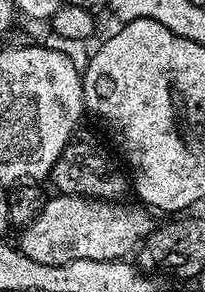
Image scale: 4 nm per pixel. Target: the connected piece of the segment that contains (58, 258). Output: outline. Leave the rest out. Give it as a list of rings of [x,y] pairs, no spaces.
[[[49,196],[38,217],[19,230],[18,248],[34,259],[34,263],[47,265],[61,265],[74,259],[119,261],[127,258],[145,237],[150,236],[154,220],[147,208],[124,204],[90,197]]]

